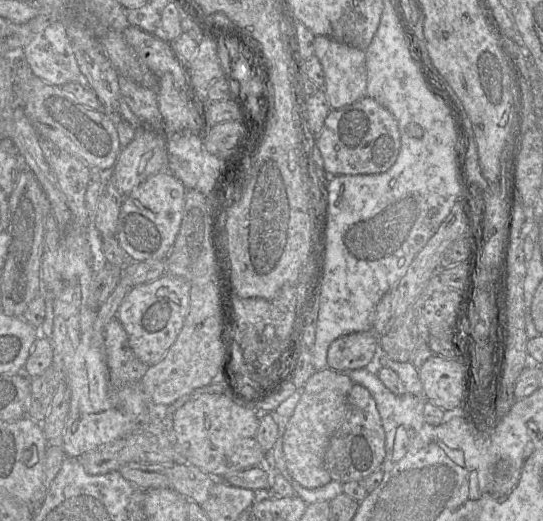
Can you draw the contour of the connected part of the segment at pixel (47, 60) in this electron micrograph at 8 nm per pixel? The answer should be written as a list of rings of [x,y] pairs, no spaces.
[[[53,19],[43,31],[28,42],[24,47],[24,59],[34,75],[49,84],[61,86],[68,82],[75,82],[87,90],[93,90],[79,68],[66,28],[59,19]]]

